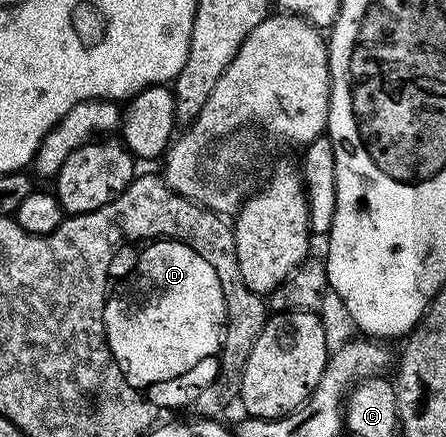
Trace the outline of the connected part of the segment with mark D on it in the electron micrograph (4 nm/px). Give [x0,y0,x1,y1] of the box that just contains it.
[104,240,228,390]

